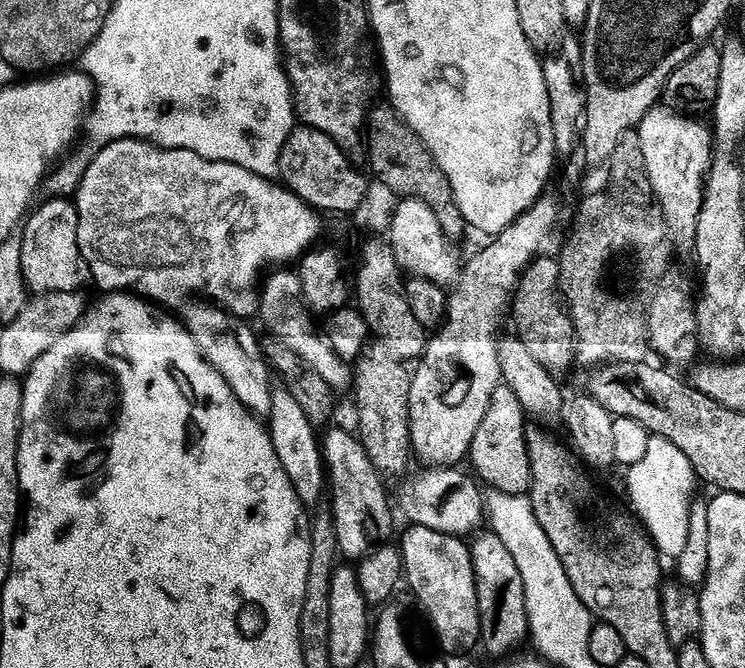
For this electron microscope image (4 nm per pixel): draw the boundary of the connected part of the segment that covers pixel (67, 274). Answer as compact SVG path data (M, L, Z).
M48 198L40 209L27 217L23 225L20 257L24 263L24 282L33 293L74 292L89 283L90 269L78 244L78 214L68 198Z

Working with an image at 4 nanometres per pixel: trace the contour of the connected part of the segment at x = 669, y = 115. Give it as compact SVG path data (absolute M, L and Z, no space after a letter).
M658 102L634 130L642 142L648 181L655 199L660 199L659 209L678 236L680 231L682 239L691 241L696 235L696 220L704 204L708 171L712 168L713 129L707 123L704 125L692 116L683 116L667 108L664 102Z

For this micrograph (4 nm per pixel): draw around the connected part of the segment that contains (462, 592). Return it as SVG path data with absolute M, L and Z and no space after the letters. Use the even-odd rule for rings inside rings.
M417 524L405 527L404 537L398 540L400 557L404 560L403 579L412 587L414 595L420 599L440 644L448 652L468 652L477 647L480 638L480 615L478 614L478 594L474 582L474 566L469 545L459 536L451 536L438 530L430 530Z

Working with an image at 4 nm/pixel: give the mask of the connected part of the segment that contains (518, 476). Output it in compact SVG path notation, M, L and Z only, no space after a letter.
M500 383L490 394L490 406L486 410L482 422L478 422L478 430L474 430L474 438L468 447L467 463L472 463L475 475L485 480L489 489L519 496L527 493L532 486L530 478L530 462L528 461L528 444L524 440L526 417L514 390Z

